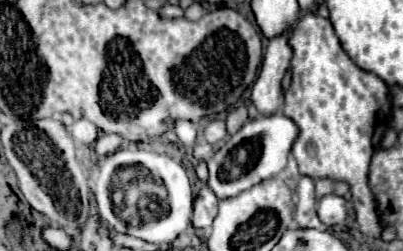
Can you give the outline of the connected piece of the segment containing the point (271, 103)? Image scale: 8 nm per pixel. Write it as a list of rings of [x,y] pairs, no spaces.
[[[281,35],[269,41],[261,73],[253,85],[251,101],[261,115],[279,113],[283,107],[281,79],[289,69],[289,61],[293,55],[293,49],[289,47],[287,39],[287,35]]]

